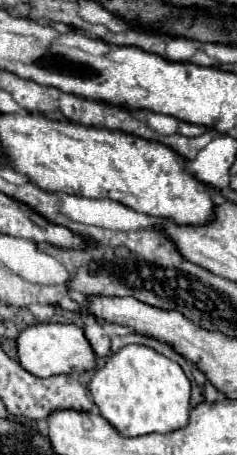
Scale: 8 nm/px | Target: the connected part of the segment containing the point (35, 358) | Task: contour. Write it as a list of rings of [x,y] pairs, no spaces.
[[[35,324],[25,328],[17,338],[17,354],[19,364],[39,378],[49,378],[55,374],[79,376],[87,370],[95,370],[97,366],[91,344],[87,342],[83,330],[75,324]]]

